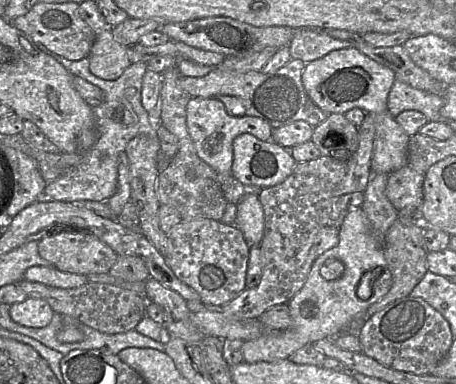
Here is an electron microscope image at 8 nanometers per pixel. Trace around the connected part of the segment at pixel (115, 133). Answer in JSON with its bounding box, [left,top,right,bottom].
[36,43,157,202]

